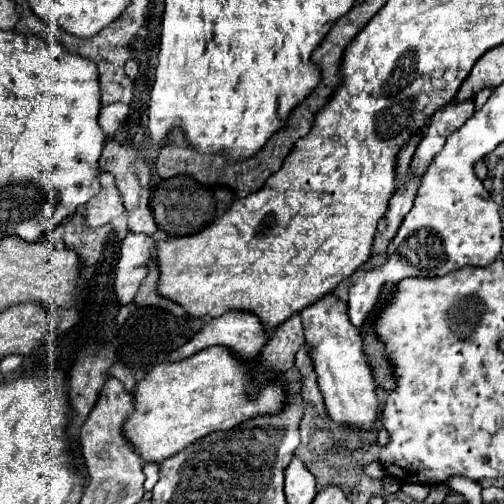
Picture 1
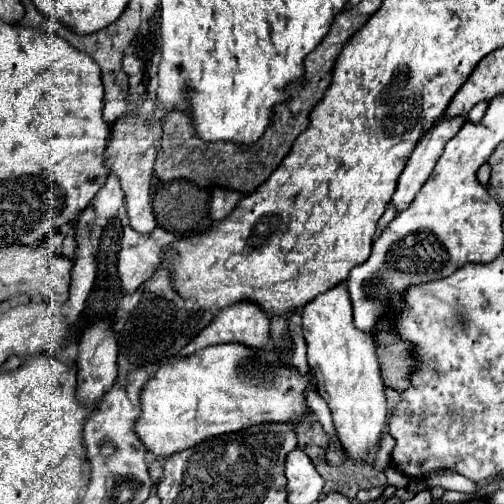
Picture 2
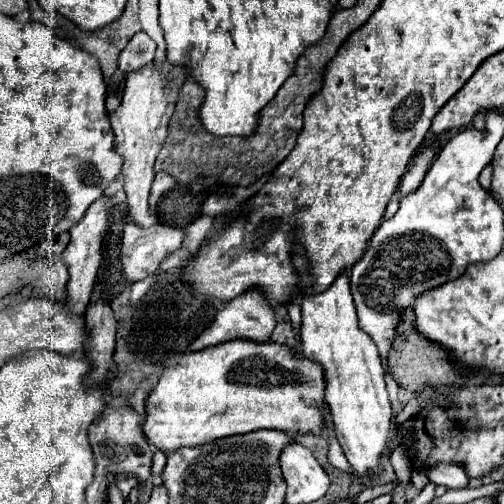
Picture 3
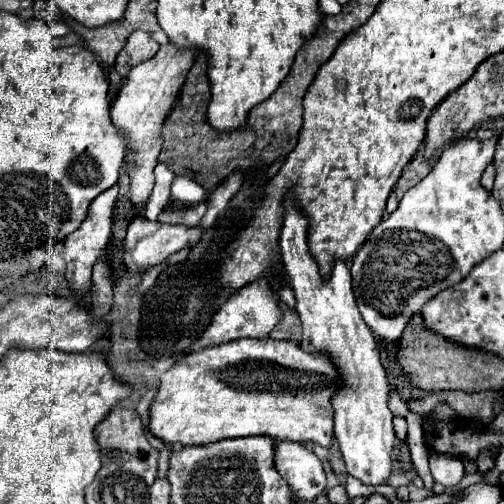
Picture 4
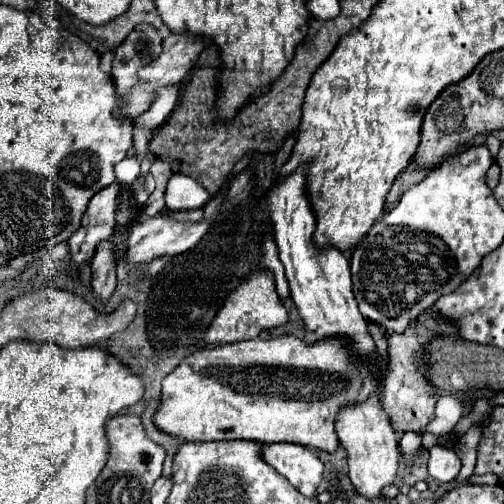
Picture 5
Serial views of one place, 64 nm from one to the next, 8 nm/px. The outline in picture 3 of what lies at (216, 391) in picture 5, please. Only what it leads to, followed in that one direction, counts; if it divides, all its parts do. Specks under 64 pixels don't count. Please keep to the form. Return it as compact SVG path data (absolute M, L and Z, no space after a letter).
M232 340L198 352L186 352L176 366L162 370L158 384L146 398L142 432L150 444L164 454L170 454L184 446L200 446L216 438L244 434L256 428L280 428L292 432L292 436L298 432L320 434L324 428L324 408L328 408L324 404L324 376L316 362L310 362L306 356L300 358L286 346L274 342L256 344L248 340Z

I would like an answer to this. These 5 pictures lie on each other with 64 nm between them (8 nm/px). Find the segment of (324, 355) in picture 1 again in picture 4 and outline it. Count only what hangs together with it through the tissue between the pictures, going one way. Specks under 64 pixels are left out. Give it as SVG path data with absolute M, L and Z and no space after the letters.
M286 196L286 210L284 210L284 226L282 226L282 234L280 234L280 250L282 250L282 258L284 258L284 266L286 266L286 274L290 278L292 290L296 294L296 310L298 316L302 320L302 342L300 346L306 352L324 352L340 378L340 388L336 390L336 394L332 396L332 408L334 408L334 436L338 440L338 446L342 450L346 468L352 476L356 476L360 482L364 484L384 484L392 472L392 456L394 456L394 444L396 444L396 434L394 434L394 426L392 426L392 412L388 408L388 382L386 382L386 372L380 364L380 352L376 350L376 340L372 340L372 332L368 332L368 326L364 324L364 320L360 320L360 312L356 308L356 300L352 294L352 282L350 282L350 272L348 266L344 262L336 262L334 270L330 274L330 280L322 280L320 272L318 272L318 264L312 258L312 254L308 252L308 244L306 244L306 226L308 226L308 218L304 218L304 214L300 214L294 204L292 204L292 196Z

